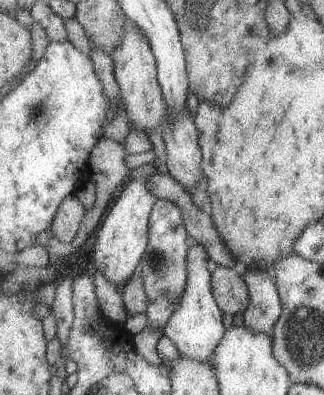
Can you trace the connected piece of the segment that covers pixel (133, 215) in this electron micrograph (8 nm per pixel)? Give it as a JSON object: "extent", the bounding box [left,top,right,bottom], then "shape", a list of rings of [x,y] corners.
{"extent":[93,177,159,287],"shape":[[[151,177],[134,178],[125,183],[119,198],[96,230],[93,247],[95,269],[101,271],[110,282],[120,284],[120,287],[125,287],[133,278],[147,252],[149,221],[153,207],[159,200],[151,192]]]}

